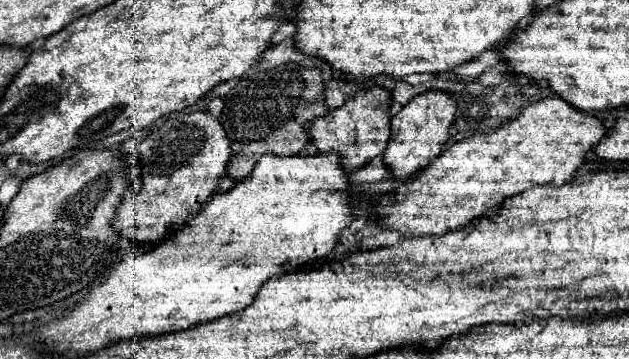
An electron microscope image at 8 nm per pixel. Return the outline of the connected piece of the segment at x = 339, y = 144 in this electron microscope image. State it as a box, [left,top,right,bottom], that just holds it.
[304,86,390,172]

